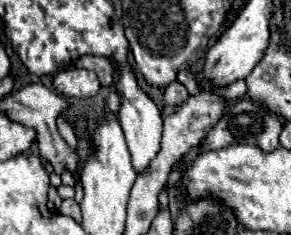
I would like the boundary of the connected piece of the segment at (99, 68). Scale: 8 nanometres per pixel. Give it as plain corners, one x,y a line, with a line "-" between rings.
83,56
83,58
79,58
77,62
73,62
73,66
93,70
93,72
99,76
101,86
111,86
111,82
113,82
111,62
109,62
107,58
103,58
103,56

